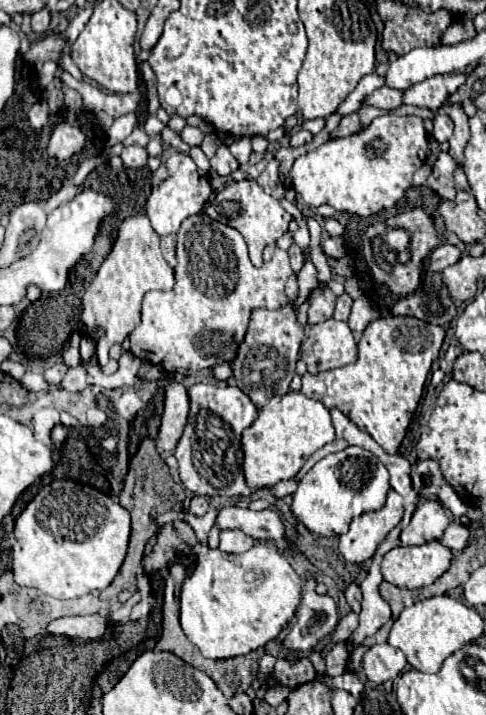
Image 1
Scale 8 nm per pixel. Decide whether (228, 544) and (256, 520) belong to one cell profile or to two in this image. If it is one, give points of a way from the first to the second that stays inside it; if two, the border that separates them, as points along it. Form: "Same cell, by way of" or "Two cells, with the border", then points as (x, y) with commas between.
Two cells, with the border (220, 531), (239, 529), (240, 531), (246, 533), (246, 535), (250, 535), (250, 537), (253, 537), (255, 540), (257, 540), (257, 542)

